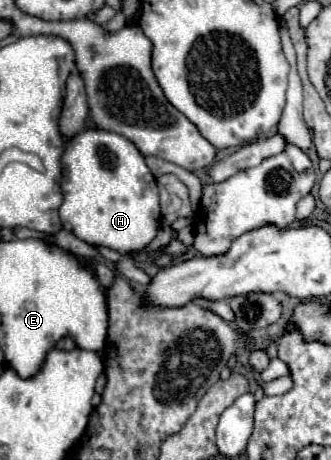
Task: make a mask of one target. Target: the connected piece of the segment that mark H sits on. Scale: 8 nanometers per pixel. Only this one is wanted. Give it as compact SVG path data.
M88 129L72 137L62 155L62 193L64 203L60 207L60 221L64 229L72 231L78 239L90 245L104 245L120 255L132 255L146 249L160 229L160 199L156 179L136 145L122 135L102 129Z

